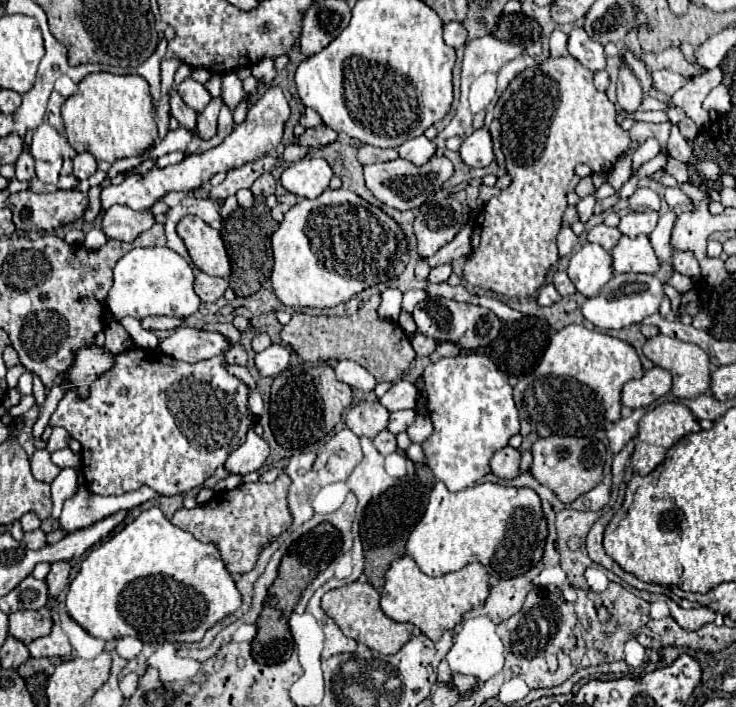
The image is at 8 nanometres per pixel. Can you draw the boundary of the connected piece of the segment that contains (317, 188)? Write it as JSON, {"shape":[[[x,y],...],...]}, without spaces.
{"shape":[[[304,158],[290,164],[282,172],[282,186],[302,198],[318,198],[334,176],[330,164],[324,158]]]}

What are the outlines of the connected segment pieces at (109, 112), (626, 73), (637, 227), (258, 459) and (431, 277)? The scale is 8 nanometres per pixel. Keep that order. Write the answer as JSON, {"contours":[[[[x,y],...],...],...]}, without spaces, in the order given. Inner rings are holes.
{"contours":[[[[90,74],[78,84],[78,92],[62,104],[62,120],[70,146],[76,152],[82,146],[82,152],[89,152],[98,162],[114,162],[148,150],[158,136],[154,118],[156,110],[152,106],[150,86],[142,76]]],[[[622,58],[620,70],[618,70],[618,106],[628,112],[634,112],[640,106],[642,98],[644,98],[644,92],[640,88],[640,82],[634,76],[632,68]]],[[[632,212],[622,216],[618,230],[628,238],[636,238],[640,234],[650,234],[656,228],[656,222],[658,212]]],[[[253,423],[250,427],[250,432],[248,432],[248,438],[246,442],[236,448],[228,460],[224,462],[224,468],[230,472],[230,474],[248,474],[248,472],[254,472],[254,470],[260,470],[264,460],[268,458],[270,454],[270,448],[268,444],[256,436],[254,431],[255,424]]],[[[442,264],[442,266],[434,266],[428,274],[428,282],[446,282],[448,276],[452,274],[452,266],[450,264]]]]}

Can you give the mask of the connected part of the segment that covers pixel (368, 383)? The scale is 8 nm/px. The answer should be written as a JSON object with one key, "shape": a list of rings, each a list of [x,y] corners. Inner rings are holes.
{"shape":[[[350,360],[338,362],[338,366],[334,370],[336,370],[336,378],[340,382],[346,382],[348,386],[358,388],[358,390],[364,390],[364,392],[374,390],[376,384],[378,384],[376,378],[368,370],[364,370],[362,366],[358,366],[358,364],[350,362]]]}

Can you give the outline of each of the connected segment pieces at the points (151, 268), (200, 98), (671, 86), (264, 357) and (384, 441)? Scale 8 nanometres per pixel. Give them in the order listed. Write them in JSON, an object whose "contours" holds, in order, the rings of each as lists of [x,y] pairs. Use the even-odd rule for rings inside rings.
{"contours":[[[[152,246],[152,248],[132,248],[126,256],[122,256],[116,262],[114,284],[108,292],[106,304],[116,318],[124,316],[188,318],[198,310],[202,300],[194,292],[192,266],[178,252],[166,246]]],[[[186,78],[180,86],[178,86],[178,94],[182,96],[182,100],[190,106],[190,108],[194,108],[198,114],[206,108],[206,104],[212,100],[212,96],[210,96],[210,92],[206,90],[206,86],[204,84],[200,84],[200,82],[196,82],[196,80],[192,80],[192,78]]],[[[656,70],[656,72],[650,72],[650,76],[652,76],[652,86],[664,94],[674,94],[686,84],[686,78],[670,70]]],[[[272,344],[264,352],[256,354],[256,366],[262,376],[278,376],[290,364],[290,354],[292,348],[282,344]]],[[[382,430],[382,432],[374,438],[374,446],[376,446],[376,450],[378,450],[382,456],[388,456],[388,454],[392,454],[392,452],[398,450],[398,446],[396,446],[396,436],[394,436],[392,432],[388,432],[388,430]]]]}

